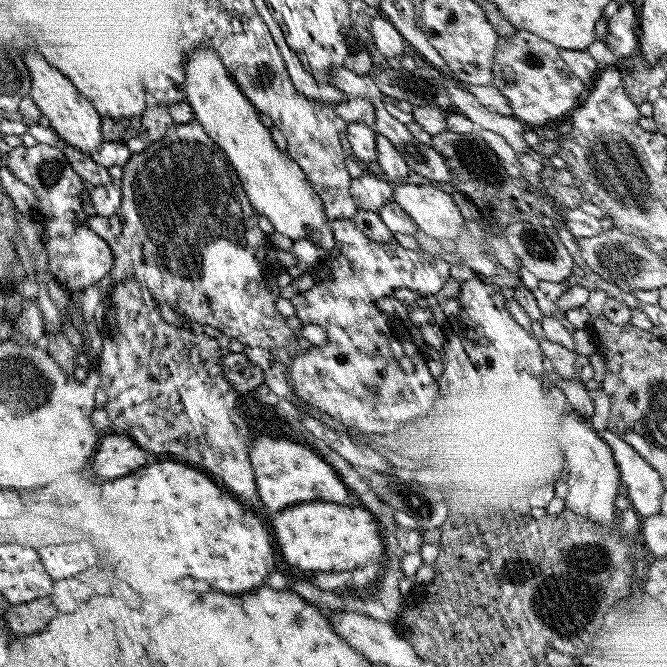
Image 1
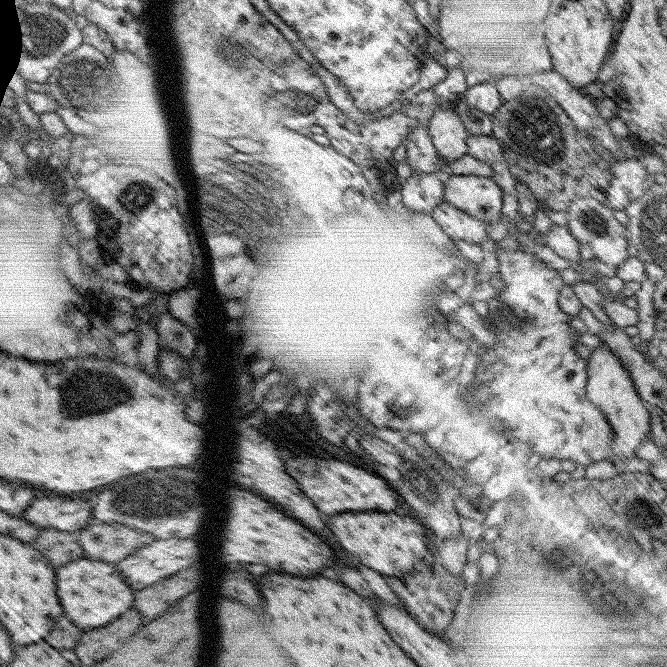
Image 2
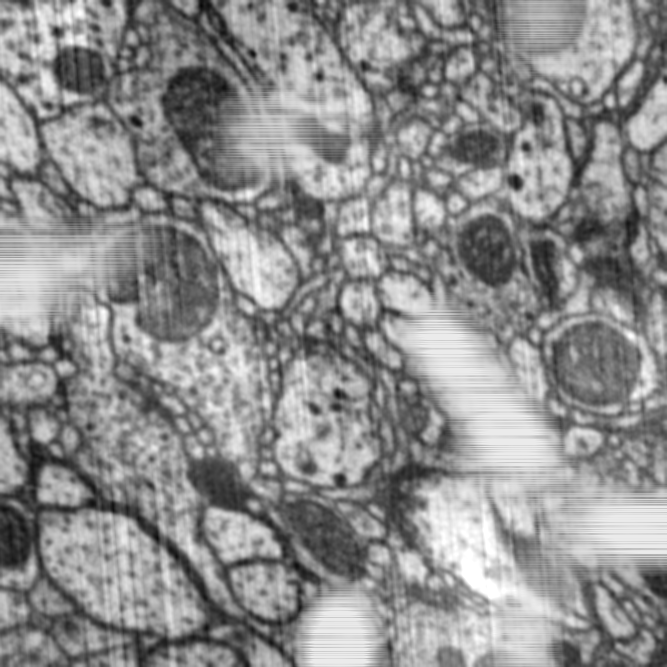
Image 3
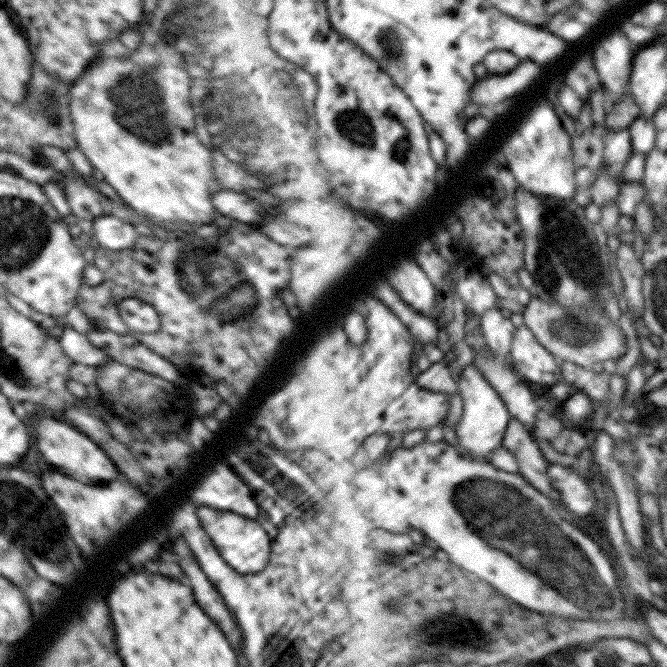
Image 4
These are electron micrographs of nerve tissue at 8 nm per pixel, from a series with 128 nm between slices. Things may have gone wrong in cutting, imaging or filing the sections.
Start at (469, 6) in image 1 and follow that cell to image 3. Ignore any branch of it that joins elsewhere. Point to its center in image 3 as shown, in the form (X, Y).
(494, 109)

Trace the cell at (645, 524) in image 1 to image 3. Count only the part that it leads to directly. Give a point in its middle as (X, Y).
(642, 649)

